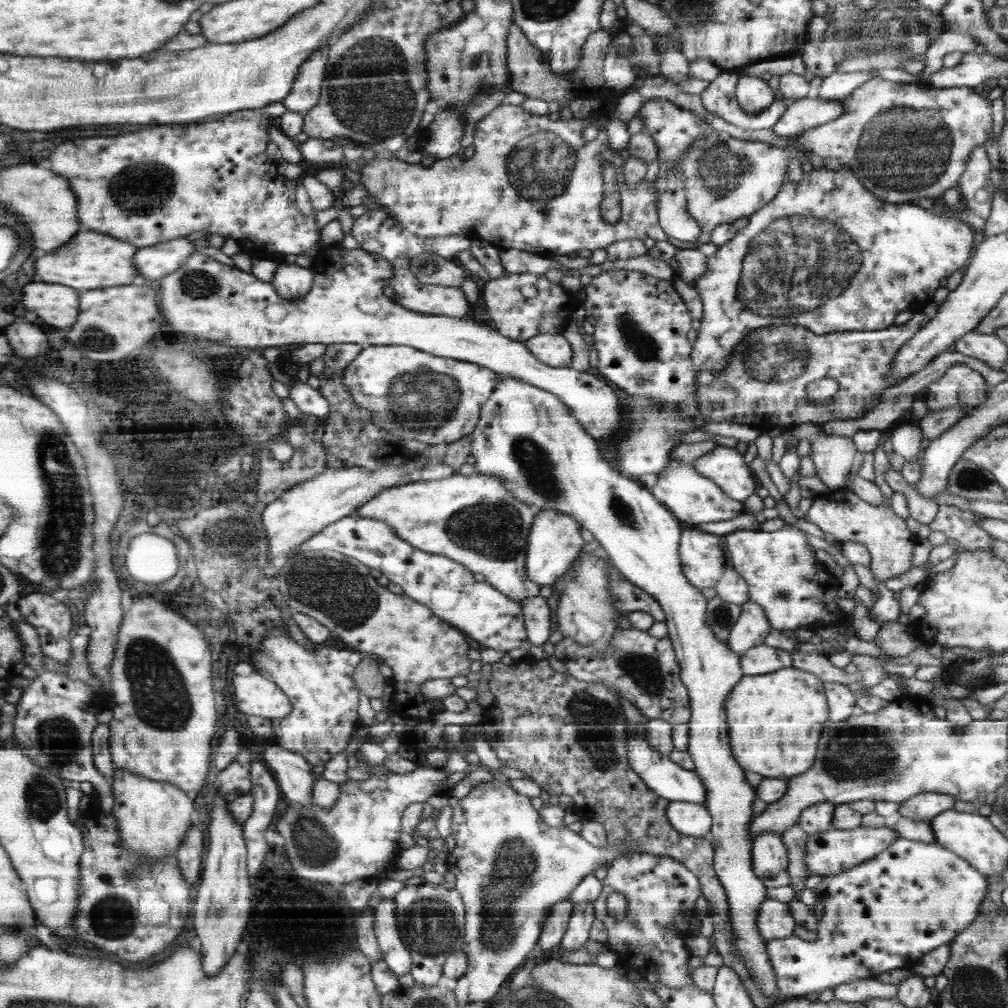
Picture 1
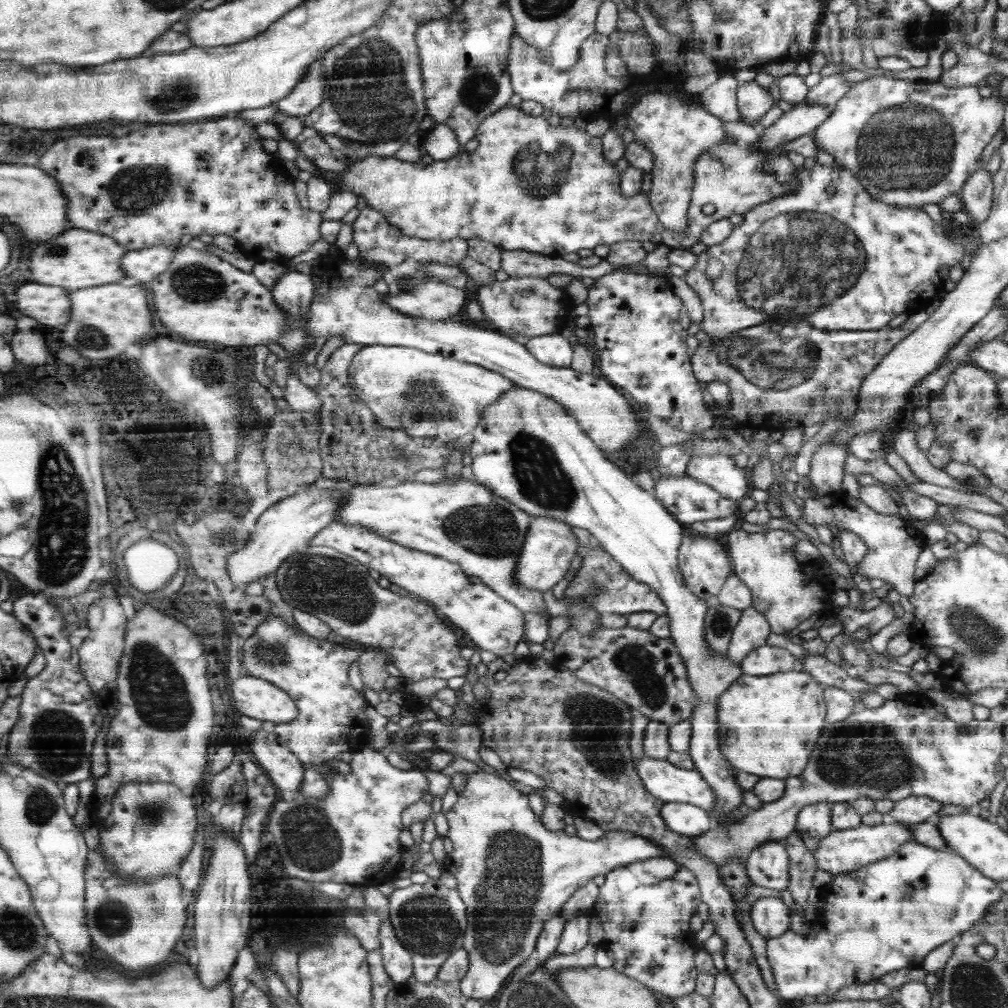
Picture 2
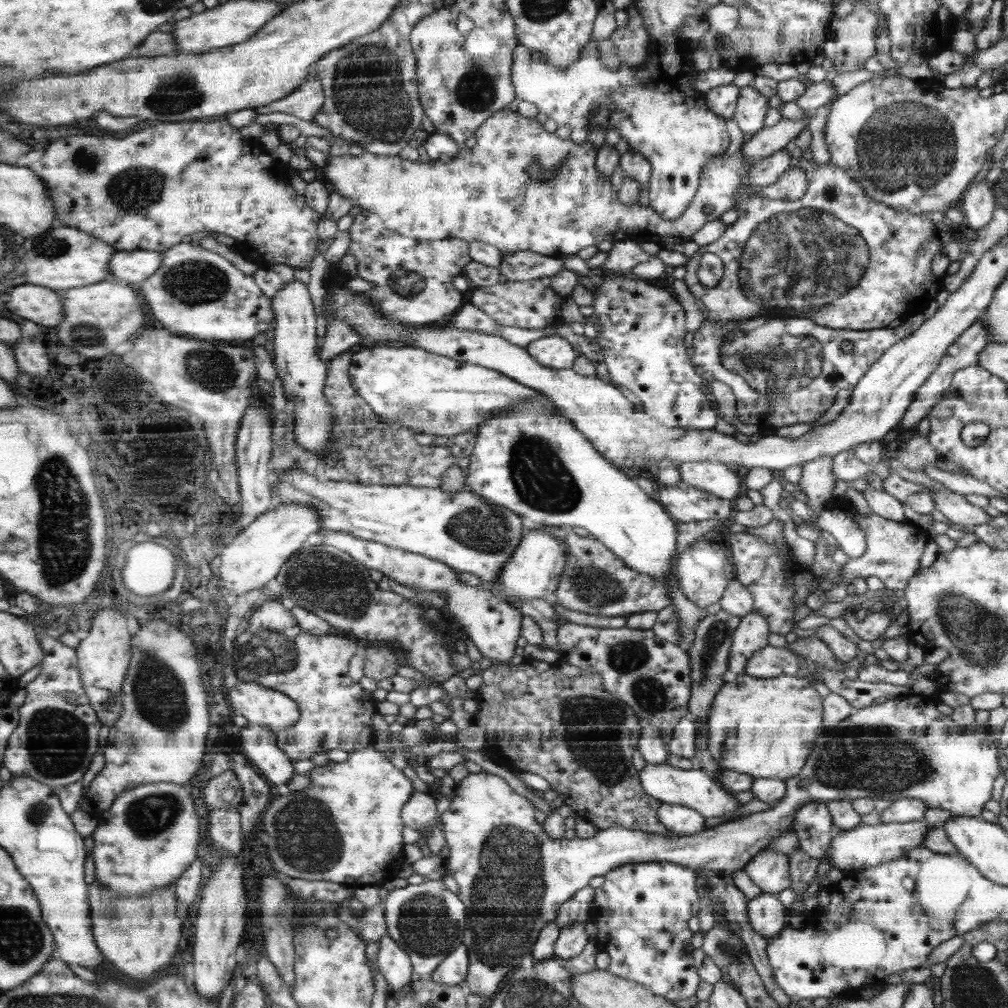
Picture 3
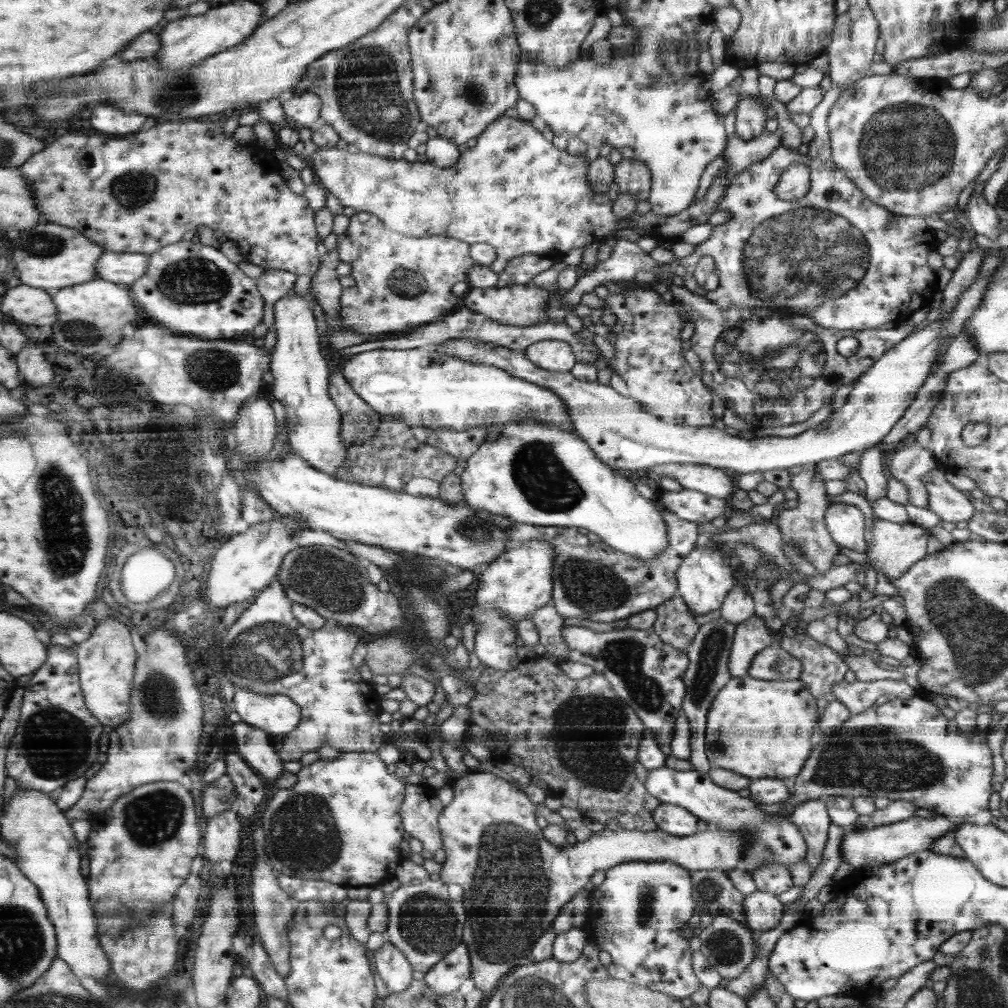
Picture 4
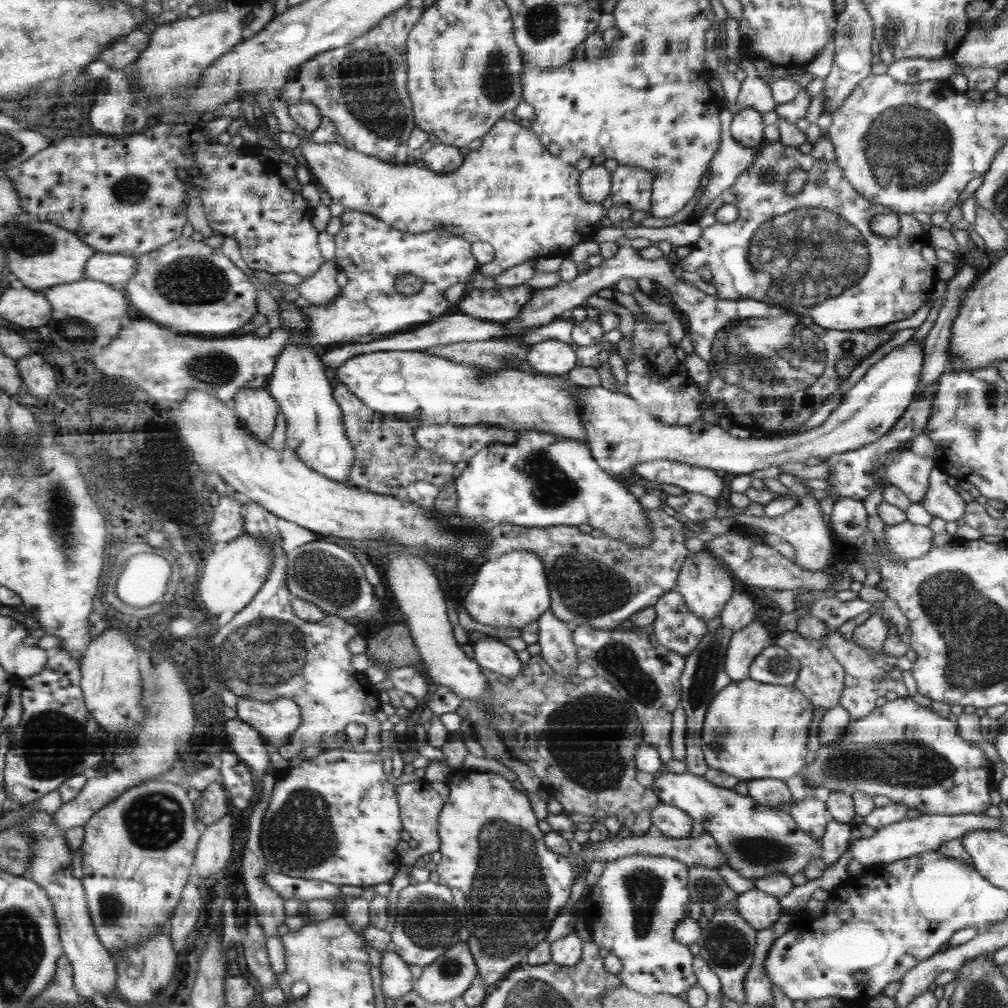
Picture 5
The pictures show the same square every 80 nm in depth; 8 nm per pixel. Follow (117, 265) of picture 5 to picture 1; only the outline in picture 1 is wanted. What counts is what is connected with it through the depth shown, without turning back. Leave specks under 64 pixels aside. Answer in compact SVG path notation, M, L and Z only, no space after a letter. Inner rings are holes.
M186 237L163 242L146 248L139 248L134 256L134 263L139 275L152 280L157 279L179 269L194 251L194 242Z

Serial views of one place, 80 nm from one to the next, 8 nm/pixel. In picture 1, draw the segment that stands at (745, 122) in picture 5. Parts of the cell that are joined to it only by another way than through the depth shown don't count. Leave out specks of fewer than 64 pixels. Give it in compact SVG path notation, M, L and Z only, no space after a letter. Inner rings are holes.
M742 75L735 86L735 97L748 114L758 114L768 108L775 100L775 94L767 81L760 77Z

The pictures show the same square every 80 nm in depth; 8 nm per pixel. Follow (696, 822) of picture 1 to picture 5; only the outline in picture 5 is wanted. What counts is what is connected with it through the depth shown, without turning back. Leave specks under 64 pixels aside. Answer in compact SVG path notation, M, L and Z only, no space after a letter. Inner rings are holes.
M661 802L651 812L653 830L672 838L687 837L694 819L680 807Z

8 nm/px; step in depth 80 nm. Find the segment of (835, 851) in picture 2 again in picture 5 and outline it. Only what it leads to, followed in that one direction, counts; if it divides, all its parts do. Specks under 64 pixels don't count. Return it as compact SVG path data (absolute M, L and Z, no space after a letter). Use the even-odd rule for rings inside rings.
M976 814L959 815L920 815L915 818L904 818L890 826L885 826L880 830L875 830L871 837L854 839L849 843L850 853L853 854L853 860L857 860L862 866L870 868L888 864L900 859L936 851L941 848L945 842L957 840L975 830L1002 830L1001 822L998 817L989 815L979 816Z

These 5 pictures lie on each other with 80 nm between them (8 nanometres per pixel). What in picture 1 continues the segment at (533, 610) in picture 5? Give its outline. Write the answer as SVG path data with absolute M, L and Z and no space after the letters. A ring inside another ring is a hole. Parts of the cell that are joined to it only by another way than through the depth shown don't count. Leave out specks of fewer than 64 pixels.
M555 510L540 511L531 526L528 538L528 554L526 558L527 576L538 586L553 586L581 553L585 544L581 537L581 524L567 514Z

